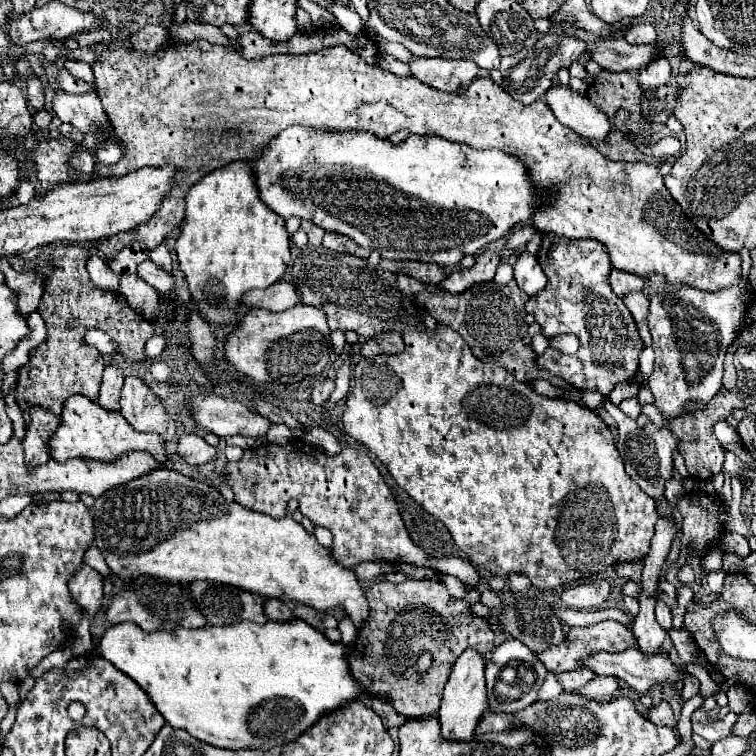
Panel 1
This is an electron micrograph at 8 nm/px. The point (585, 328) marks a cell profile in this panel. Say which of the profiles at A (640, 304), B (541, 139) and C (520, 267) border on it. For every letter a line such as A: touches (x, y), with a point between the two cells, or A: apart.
A: touches (634, 322)
B: touches (585, 238)
C: touches (544, 273)

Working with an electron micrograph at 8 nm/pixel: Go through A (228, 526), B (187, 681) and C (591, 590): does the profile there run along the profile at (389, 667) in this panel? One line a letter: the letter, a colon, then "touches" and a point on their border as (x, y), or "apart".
A: touches (368, 608)
B: touches (351, 672)
C: apart

